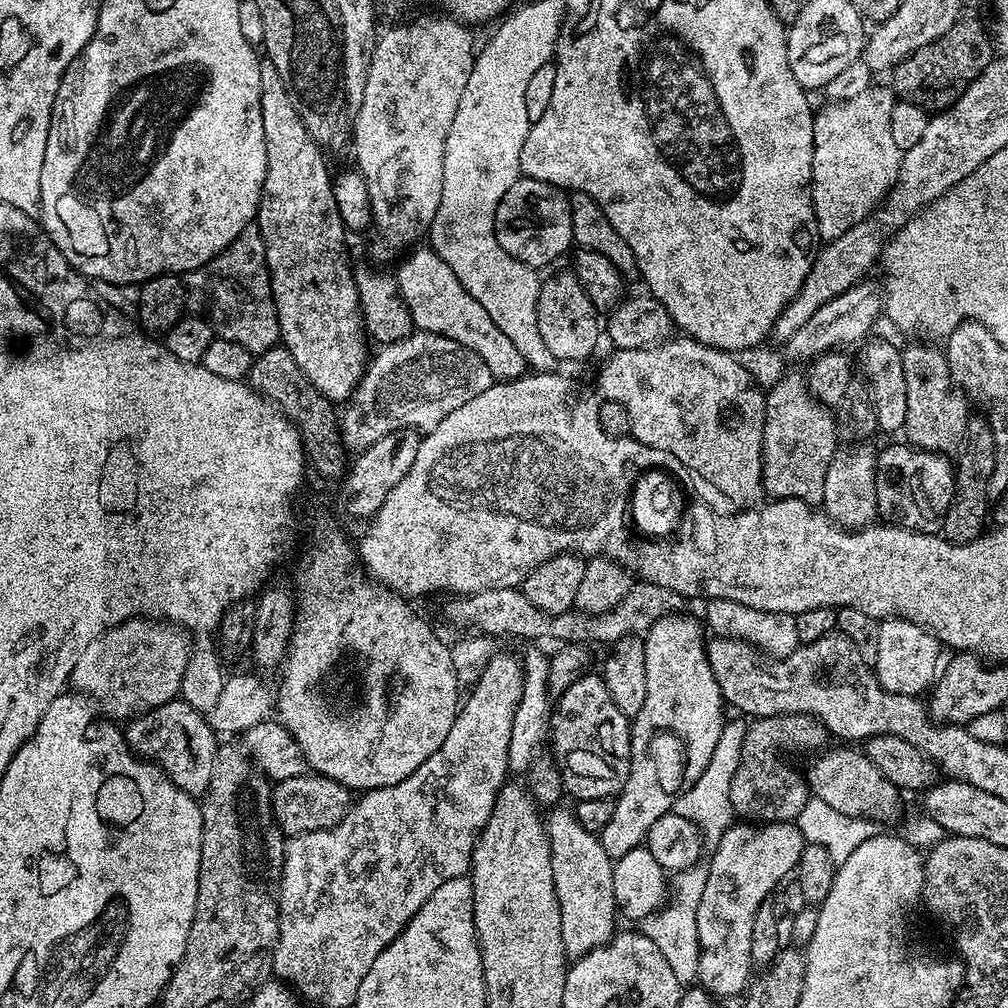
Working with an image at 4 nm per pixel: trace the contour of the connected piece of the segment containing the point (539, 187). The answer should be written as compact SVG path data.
M524 176L502 194L498 210L494 214L494 230L498 246L518 262L537 270L552 264L568 247L573 247L570 226L569 197L553 184Z

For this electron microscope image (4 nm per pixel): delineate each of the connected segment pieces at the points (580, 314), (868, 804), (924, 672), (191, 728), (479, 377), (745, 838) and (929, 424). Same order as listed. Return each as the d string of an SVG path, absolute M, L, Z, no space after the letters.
M575 271L560 272L541 283L538 294L538 334L542 334L542 342L546 342L550 354L554 354L557 361L580 360L591 350L592 343L602 336L601 329L596 329L596 316L598 309L584 293Z
M840 746L833 752L825 751L825 756L817 755L812 769L806 772L806 783L811 795L815 799L826 802L826 806L834 806L838 814L847 816L862 816L881 822L896 812L896 803L899 802L901 793L887 778L874 766L863 751L852 746Z
M898 619L881 620L878 630L878 654L874 661L878 682L885 690L894 694L920 696L927 693L935 685L938 669L942 664L940 651L940 641L914 622Z
M179 698L171 700L131 717L122 731L128 748L140 759L159 764L178 790L197 798L207 792L216 761L218 736L194 706Z
M416 330L411 336L398 342L383 345L379 351L380 353L377 356L375 353L365 367L364 376L356 385L351 400L347 401L345 408L348 409L345 410L344 416L342 412L342 419L339 421L343 444L352 454L366 451L372 443L400 429L415 429L420 434L432 432L434 426L438 426L438 422L446 418L446 414L454 414L458 406L466 406L470 398L478 398L482 390L494 383L489 367L478 354L438 334Z
M736 822L724 830L721 840L711 849L712 861L706 864L706 886L702 891L697 910L698 942L700 943L698 984L701 984L710 995L736 996L747 989L754 972L750 954L750 930L754 930L754 914L758 914L758 906L766 903L769 899L768 895L776 887L777 891L797 871L799 856L805 845L804 835L795 823Z
M912 344L902 352L902 374L906 374L906 422L902 436L909 445L925 452L959 453L968 437L969 397L965 396L950 374L948 357L936 348Z

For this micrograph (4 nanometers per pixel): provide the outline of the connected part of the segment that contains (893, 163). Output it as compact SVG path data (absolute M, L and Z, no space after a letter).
M871 86L849 100L825 103L825 108L815 113L810 191L821 241L836 240L855 224L867 220L894 187L902 153L894 146L894 138L890 138L893 103L891 87Z

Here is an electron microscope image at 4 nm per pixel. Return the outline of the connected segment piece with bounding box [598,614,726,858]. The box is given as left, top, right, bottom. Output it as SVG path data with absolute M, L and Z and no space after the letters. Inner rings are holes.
M684 615L662 617L642 637L646 702L630 720L630 770L624 789L615 797L614 818L598 834L606 854L613 858L641 847L650 826L673 811L680 793L702 778L726 721L724 696L710 670L705 629L699 619Z

